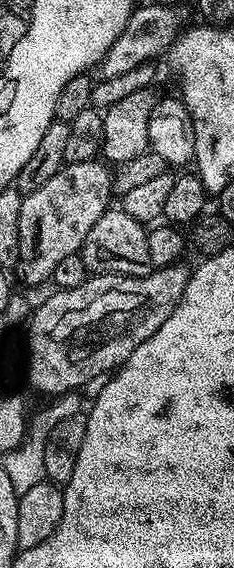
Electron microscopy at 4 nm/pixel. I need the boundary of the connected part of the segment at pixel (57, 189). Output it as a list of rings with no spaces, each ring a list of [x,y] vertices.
[[[92,159],[82,163],[65,163],[39,189],[22,198],[19,209],[19,271],[33,283],[49,283],[55,267],[63,257],[80,252],[91,225],[110,208],[109,195],[114,194],[114,172],[104,162]]]

